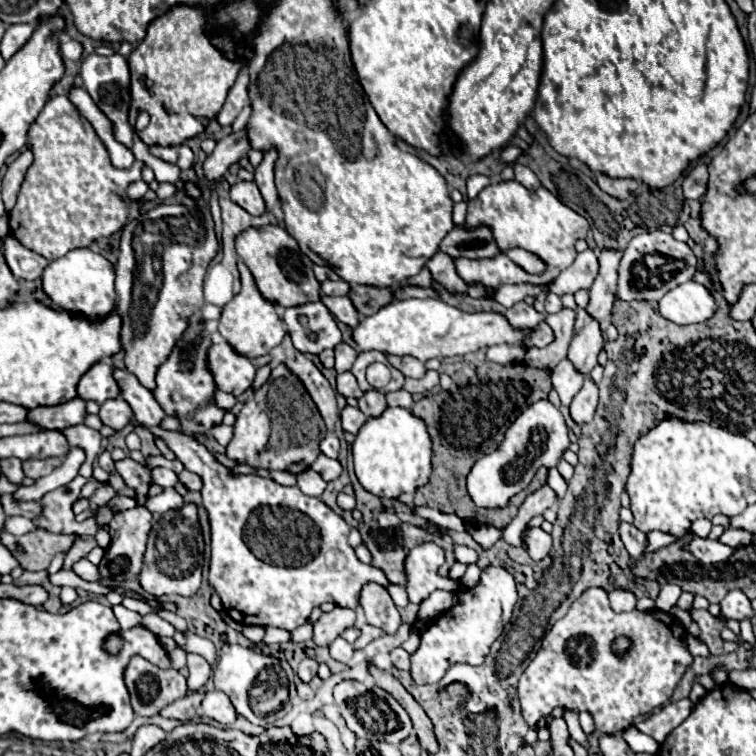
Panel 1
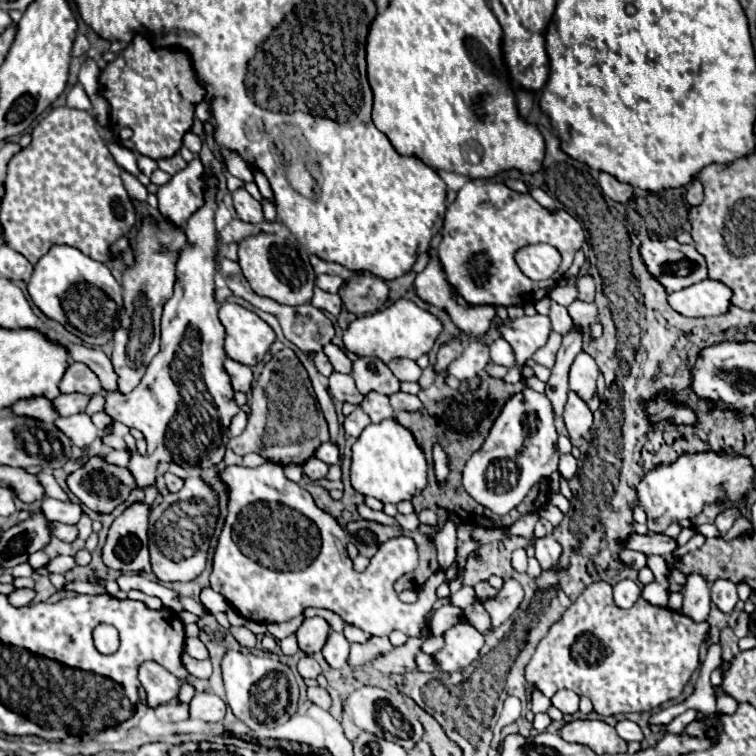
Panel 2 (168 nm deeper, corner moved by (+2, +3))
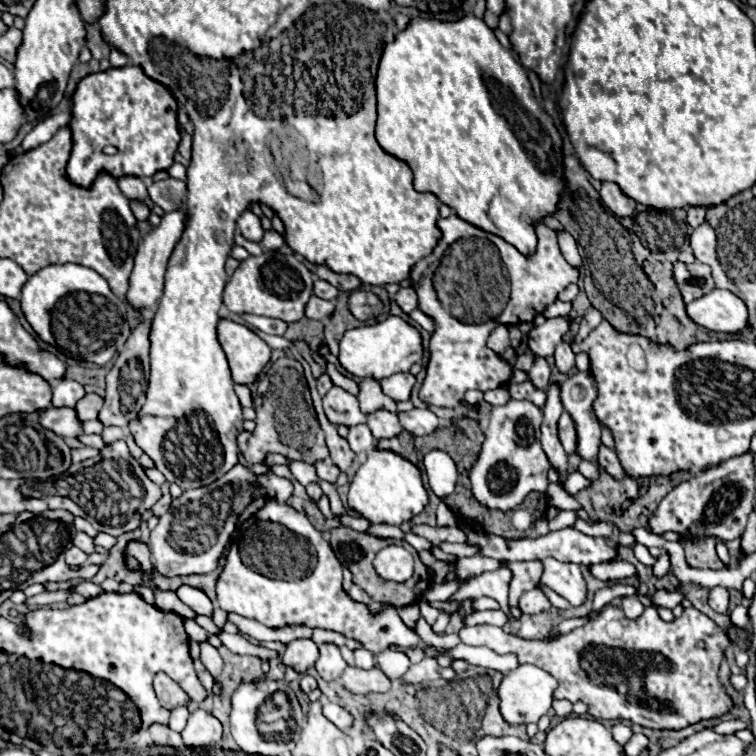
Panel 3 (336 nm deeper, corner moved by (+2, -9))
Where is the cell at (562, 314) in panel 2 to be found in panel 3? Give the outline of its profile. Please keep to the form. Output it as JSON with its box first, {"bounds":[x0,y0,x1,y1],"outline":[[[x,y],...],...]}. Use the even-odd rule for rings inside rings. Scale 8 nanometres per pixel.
{"bounds":[554,342,574,372],"outline":[[[560,342],[554,352],[554,362],[560,372],[568,372],[574,366],[574,352],[568,342]]]}

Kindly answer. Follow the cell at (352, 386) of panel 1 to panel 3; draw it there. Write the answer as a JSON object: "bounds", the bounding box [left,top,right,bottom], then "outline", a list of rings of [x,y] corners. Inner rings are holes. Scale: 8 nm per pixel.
{"bounds":[322,386,366,426],"outline":[[[332,386],[328,394],[322,398],[326,418],[332,424],[344,424],[344,426],[356,426],[366,422],[366,414],[360,410],[356,396],[348,394],[346,390]]]}

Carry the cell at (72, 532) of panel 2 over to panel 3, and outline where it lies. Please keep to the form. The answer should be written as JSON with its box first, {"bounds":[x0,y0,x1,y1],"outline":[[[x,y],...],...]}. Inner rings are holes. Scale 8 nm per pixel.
{"bounds":[64,546,86,568],"outline":[[[70,546],[70,548],[66,548],[64,550],[64,558],[66,558],[66,564],[68,566],[72,566],[72,568],[78,568],[78,566],[82,566],[84,562],[86,562],[86,554],[84,552],[80,552],[80,548],[76,548],[76,546]]]}

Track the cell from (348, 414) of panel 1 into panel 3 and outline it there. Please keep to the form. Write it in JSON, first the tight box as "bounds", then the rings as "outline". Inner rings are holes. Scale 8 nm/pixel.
{"bounds":[348,424,376,452],"outline":[[[358,424],[358,426],[352,426],[350,428],[350,434],[348,434],[348,444],[354,452],[368,452],[376,446],[376,440],[370,432],[370,428],[366,424]]]}

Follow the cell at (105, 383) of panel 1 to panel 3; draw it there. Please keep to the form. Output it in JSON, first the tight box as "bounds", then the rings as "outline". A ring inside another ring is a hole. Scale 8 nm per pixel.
{"bounds":[52,380,84,408],"outline":[[[60,380],[56,386],[54,386],[54,394],[52,394],[52,406],[60,408],[60,406],[68,406],[68,408],[74,408],[76,402],[84,396],[84,386],[74,382],[74,380]]]}

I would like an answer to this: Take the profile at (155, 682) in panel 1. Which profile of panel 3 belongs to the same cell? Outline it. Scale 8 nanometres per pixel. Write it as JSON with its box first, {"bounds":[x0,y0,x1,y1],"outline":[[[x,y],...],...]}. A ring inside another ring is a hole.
{"bounds":[154,672,190,710],"outline":[[[164,672],[156,674],[154,690],[156,690],[156,696],[158,696],[160,704],[168,710],[172,710],[176,706],[188,706],[190,704],[190,696]]]}

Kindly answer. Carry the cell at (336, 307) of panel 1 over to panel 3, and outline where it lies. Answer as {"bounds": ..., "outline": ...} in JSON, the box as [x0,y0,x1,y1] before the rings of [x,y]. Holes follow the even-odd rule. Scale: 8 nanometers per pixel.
{"bounds":[304,294,334,320],"outline":[[[312,294],[310,300],[308,300],[308,304],[306,304],[306,308],[304,308],[304,312],[312,320],[326,320],[326,318],[332,316],[334,304],[330,300],[322,300],[322,298],[318,298],[318,296]]]}

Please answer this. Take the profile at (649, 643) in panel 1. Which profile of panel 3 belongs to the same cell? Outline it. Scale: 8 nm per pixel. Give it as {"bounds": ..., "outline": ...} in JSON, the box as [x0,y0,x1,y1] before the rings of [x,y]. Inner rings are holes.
{"bounds":[460,606,734,730],"outline":[[[604,606],[590,622],[568,634],[542,640],[524,640],[510,636],[506,640],[502,628],[498,626],[464,626],[460,630],[460,640],[468,646],[486,646],[500,655],[509,651],[516,654],[519,664],[536,664],[538,668],[552,674],[560,684],[554,698],[566,698],[570,702],[582,700],[588,704],[590,716],[596,720],[630,720],[652,730],[682,730],[686,726],[698,724],[702,720],[714,720],[724,716],[734,708],[734,702],[718,678],[718,668],[724,658],[724,650],[730,646],[726,632],[710,620],[706,614],[698,612],[694,606],[686,608],[684,614],[672,622],[664,622],[656,608],[646,608],[638,620],[628,620],[620,606]]]}

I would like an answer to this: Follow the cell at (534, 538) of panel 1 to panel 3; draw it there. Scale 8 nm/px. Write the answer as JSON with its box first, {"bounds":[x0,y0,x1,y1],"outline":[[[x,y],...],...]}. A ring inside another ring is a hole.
{"bounds":[538,560,586,606],"outline":[[[544,560],[544,574],[538,586],[548,586],[560,596],[564,596],[572,606],[586,602],[586,580],[578,564],[566,564],[558,560]]]}

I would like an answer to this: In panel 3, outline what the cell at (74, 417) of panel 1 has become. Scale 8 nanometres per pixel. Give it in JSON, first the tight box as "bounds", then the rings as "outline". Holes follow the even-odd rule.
{"bounds":[76,394,104,422],"outline":[[[86,394],[86,396],[76,404],[76,412],[78,412],[78,416],[80,416],[82,422],[94,420],[94,418],[98,416],[102,404],[104,404],[104,398],[102,398],[102,396],[98,396],[98,394]]]}

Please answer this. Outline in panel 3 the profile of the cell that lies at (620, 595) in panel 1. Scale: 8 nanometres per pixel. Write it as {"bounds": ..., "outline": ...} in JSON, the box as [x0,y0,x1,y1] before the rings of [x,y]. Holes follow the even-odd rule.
{"bounds":[622,596,644,618],"outline":[[[630,596],[630,598],[622,598],[622,610],[628,618],[638,618],[644,612],[644,606],[638,600],[638,596]]]}

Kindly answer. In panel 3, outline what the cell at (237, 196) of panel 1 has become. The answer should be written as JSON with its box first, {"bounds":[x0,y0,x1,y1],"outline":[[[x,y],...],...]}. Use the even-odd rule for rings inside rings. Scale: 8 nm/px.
{"bounds":[238,210,264,242],"outline":[[[246,210],[240,218],[238,218],[238,230],[242,232],[244,238],[252,240],[252,242],[260,242],[264,236],[264,230],[260,226],[260,218],[256,214],[252,214],[250,210]]]}

